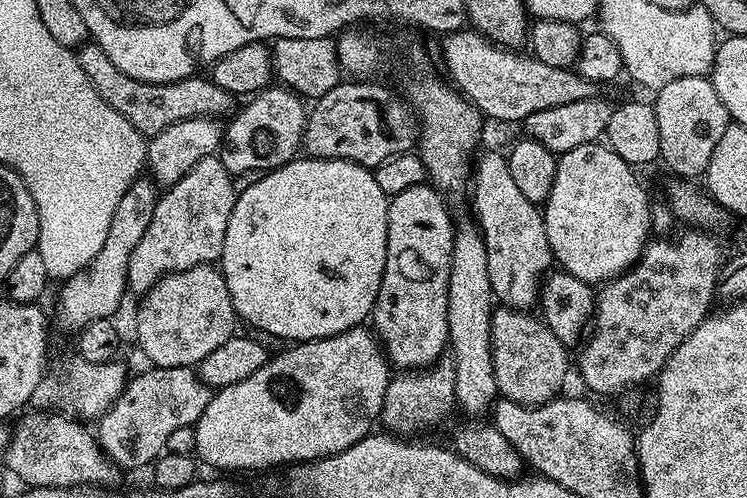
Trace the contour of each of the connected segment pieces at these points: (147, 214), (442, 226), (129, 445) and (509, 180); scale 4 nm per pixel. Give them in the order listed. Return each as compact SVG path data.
M152 178L135 180L122 194L118 207L114 209L114 219L110 221L110 234L106 234L106 242L102 242L102 250L78 274L67 277L56 300L56 312L60 315L60 324L75 334L90 322L115 317L120 303L126 297L128 287L128 259L134 254L134 246L142 242L142 234L146 234L146 226L150 226L150 218L154 218L154 206L158 199L158 185Z
M428 182L410 186L410 190L402 190L388 202L386 266L370 324L389 365L396 370L427 368L441 359L449 347L448 287L457 225L452 224L447 203Z
M152 366L147 370L149 372L140 372L137 376L135 373L129 379L114 406L106 410L94 428L100 449L121 470L147 469L167 449L170 434L174 434L174 430L195 426L212 398L213 389L203 384L192 368Z
M488 152L477 159L470 177L474 187L471 189L472 208L476 211L475 223L486 246L486 258L490 262L490 286L492 295L503 307L528 310L540 299L540 285L553 267L554 261L550 250L550 238L546 238L543 211L530 198L520 193L519 187L510 175L507 155Z

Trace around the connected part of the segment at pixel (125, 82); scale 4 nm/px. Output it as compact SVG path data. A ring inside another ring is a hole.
M95 42L81 44L76 57L78 66L82 66L86 78L90 78L90 86L94 86L94 90L102 94L104 101L114 106L114 110L118 110L118 114L122 114L122 118L126 118L126 122L130 122L130 126L134 126L134 130L138 130L146 138L156 136L166 127L184 119L221 118L220 116L227 117L233 111L234 97L207 75L188 76L185 80L169 84L142 82L138 78L122 74L122 70L118 70L114 62L106 58L106 50L99 48Z

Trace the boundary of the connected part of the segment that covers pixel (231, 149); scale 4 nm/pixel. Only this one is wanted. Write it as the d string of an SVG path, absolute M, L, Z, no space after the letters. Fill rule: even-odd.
M269 86L263 92L255 93L245 104L248 105L240 113L237 111L227 121L228 128L226 124L223 129L218 155L226 170L233 174L263 174L297 159L304 142L304 127L308 125L305 101L288 87Z

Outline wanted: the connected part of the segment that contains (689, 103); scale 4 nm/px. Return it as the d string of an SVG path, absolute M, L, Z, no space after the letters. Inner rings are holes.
M708 76L675 78L655 93L654 107L658 118L660 160L676 178L703 177L710 166L714 146L726 134L730 117L718 90L714 90Z

